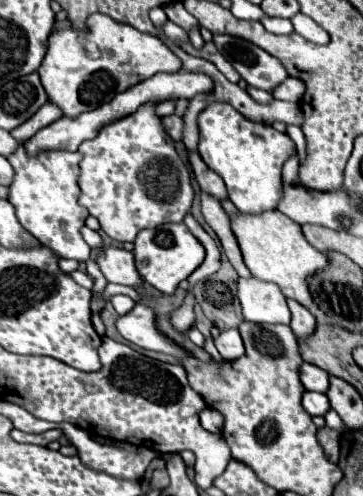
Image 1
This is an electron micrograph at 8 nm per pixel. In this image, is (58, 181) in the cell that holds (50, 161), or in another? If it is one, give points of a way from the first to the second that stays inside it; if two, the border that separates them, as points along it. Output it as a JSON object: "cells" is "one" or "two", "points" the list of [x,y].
{"cells":"one","points":[[55,170]]}

